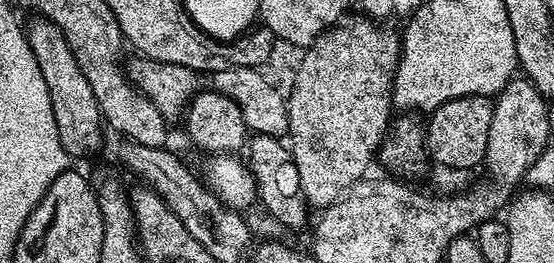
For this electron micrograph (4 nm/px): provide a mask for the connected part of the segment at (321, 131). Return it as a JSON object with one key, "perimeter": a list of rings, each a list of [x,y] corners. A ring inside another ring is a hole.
{"perimeter":[[[355,20],[352,26],[336,24],[326,30],[311,46],[302,51],[299,71],[291,94],[286,95],[289,128],[287,134],[291,161],[301,176],[301,192],[308,207],[326,208],[339,201],[352,186],[362,182],[367,170],[376,161],[383,135],[393,121],[391,87],[395,85],[395,73],[399,63],[401,38],[398,33],[386,30],[386,25],[371,20]]]}

